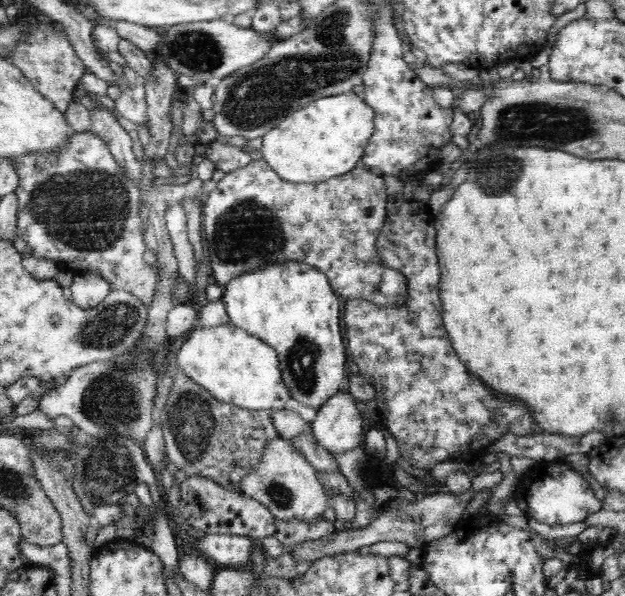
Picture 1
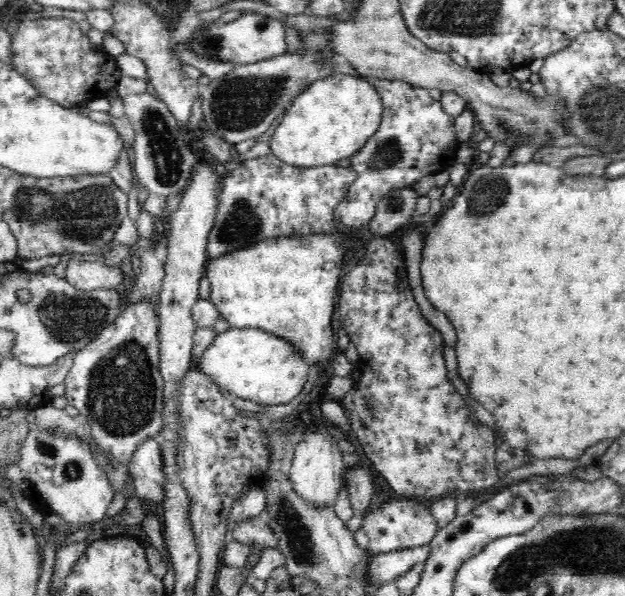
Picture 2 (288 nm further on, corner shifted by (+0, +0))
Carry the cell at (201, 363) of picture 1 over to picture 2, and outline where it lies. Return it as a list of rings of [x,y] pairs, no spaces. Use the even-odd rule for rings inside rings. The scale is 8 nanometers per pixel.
[[[230,328],[228,332],[218,334],[214,342],[202,352],[202,356],[198,356],[194,368],[216,382],[226,394],[262,406],[290,406],[294,400],[298,400],[298,394],[304,392],[308,382],[308,366],[302,362],[300,354],[296,354],[284,338],[264,330]]]

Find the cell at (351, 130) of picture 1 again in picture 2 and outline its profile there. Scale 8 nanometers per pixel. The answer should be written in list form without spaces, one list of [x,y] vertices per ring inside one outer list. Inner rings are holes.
[[[334,74],[332,78],[310,84],[284,114],[276,128],[270,148],[272,154],[288,166],[302,170],[334,166],[342,158],[354,156],[378,132],[382,124],[382,100],[368,78]]]

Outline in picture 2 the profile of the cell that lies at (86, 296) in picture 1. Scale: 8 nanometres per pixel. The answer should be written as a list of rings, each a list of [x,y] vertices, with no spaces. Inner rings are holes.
[[[70,260],[68,268],[66,268],[66,280],[82,290],[82,292],[90,292],[90,290],[118,290],[122,288],[124,282],[124,272],[118,268],[108,268],[104,266],[104,262],[76,262]]]

